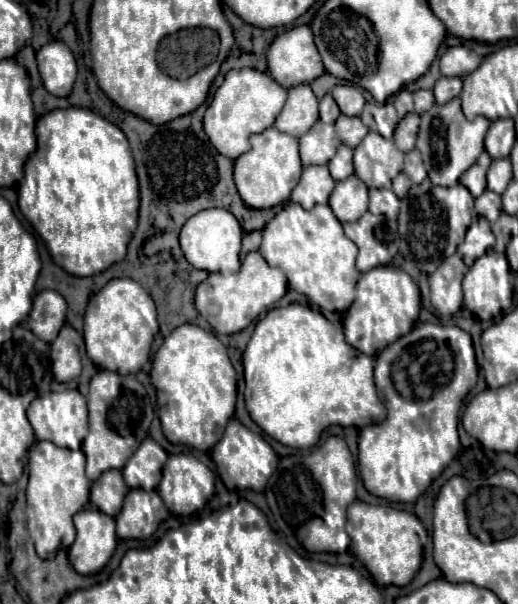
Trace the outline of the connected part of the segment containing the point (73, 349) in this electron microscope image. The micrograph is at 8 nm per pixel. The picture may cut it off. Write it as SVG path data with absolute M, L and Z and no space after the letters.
M64 325L62 331L52 341L52 371L54 379L66 383L78 377L82 371L82 357L86 354L83 336L70 327Z

